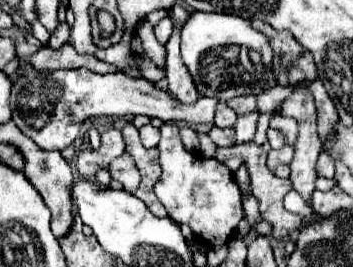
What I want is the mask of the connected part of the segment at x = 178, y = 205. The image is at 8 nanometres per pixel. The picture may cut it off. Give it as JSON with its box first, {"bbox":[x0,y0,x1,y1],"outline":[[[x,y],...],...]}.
{"bbox":[154,123,244,247],"outline":[[[164,123],[160,131],[162,139],[158,143],[158,151],[162,175],[154,187],[156,197],[166,207],[170,219],[186,223],[192,229],[192,233],[208,247],[224,245],[236,231],[238,221],[242,219],[244,213],[240,201],[242,195],[234,181],[232,171],[224,163],[218,163],[216,159],[208,159],[198,153],[186,151],[178,135],[178,125]]]}

